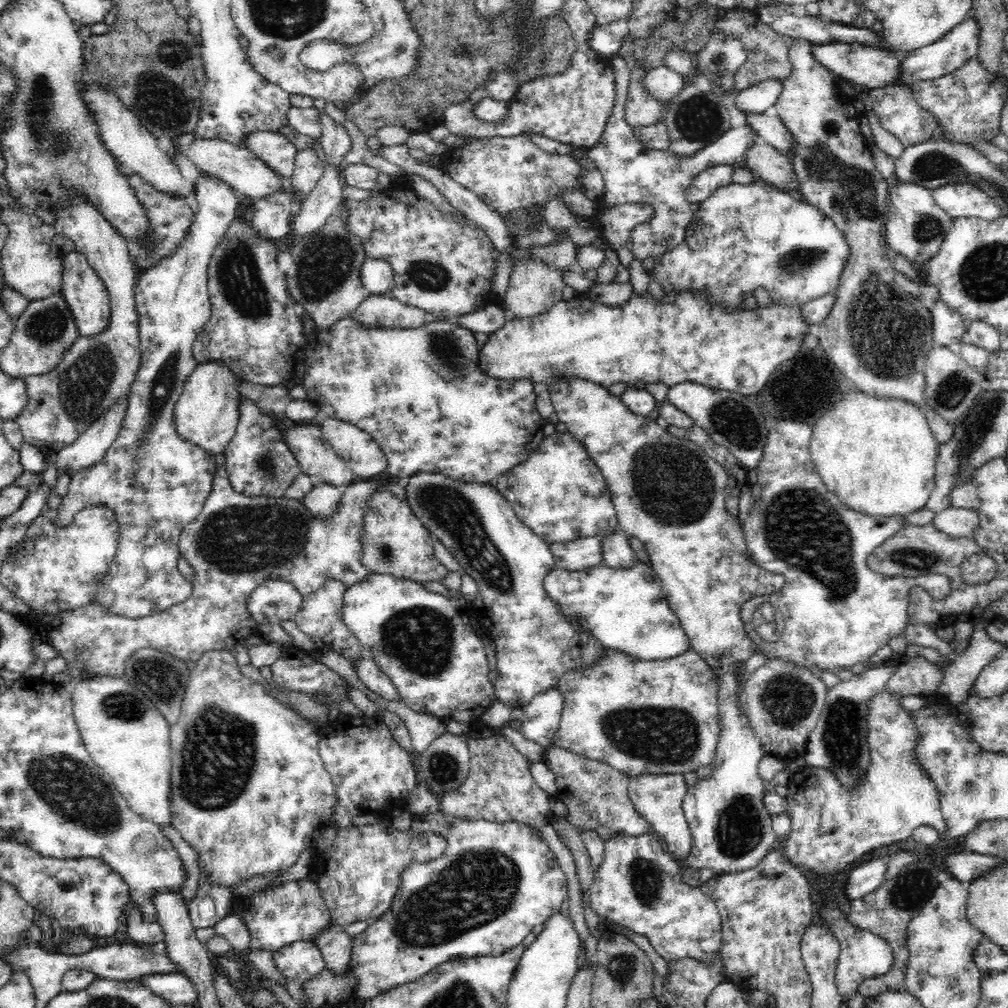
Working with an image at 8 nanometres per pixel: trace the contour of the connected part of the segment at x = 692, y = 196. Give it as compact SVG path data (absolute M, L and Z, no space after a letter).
M712 165L700 172L692 183L686 189L686 199L690 203L702 203L712 194L715 194L718 188L733 183L733 173L737 165Z

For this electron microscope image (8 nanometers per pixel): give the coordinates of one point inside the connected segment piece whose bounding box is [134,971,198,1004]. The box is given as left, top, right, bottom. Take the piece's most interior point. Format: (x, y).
(175, 987)

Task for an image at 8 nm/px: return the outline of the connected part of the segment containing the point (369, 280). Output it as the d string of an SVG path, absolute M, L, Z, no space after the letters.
M366 258L361 267L360 281L370 294L391 294L395 275L388 261Z

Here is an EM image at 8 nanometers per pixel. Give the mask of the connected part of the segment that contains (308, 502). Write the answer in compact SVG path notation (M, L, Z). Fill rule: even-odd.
M326 482L315 485L302 499L306 509L316 517L328 518L339 505L340 497L344 494L346 486L336 486Z

